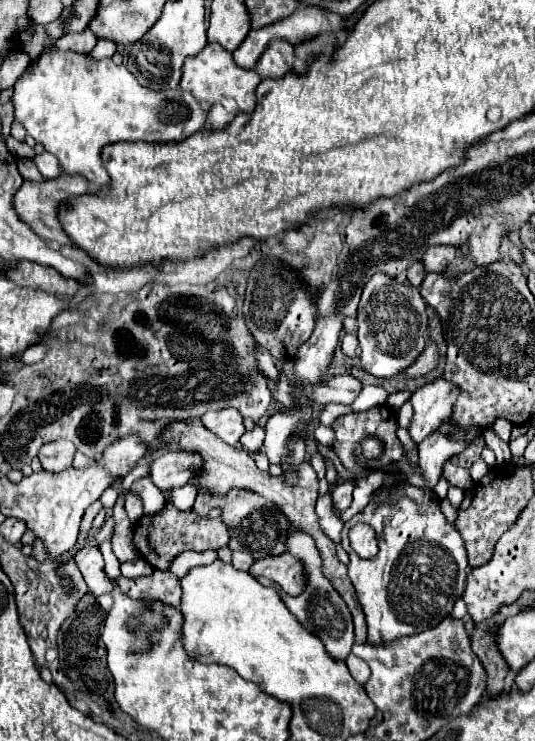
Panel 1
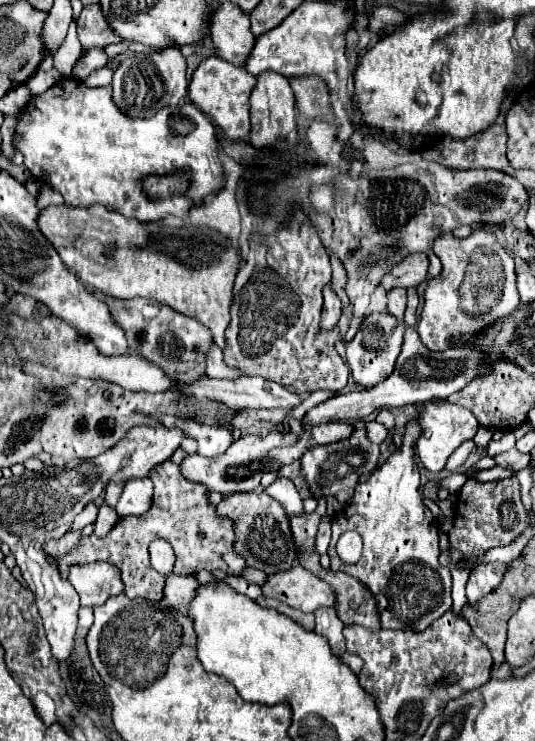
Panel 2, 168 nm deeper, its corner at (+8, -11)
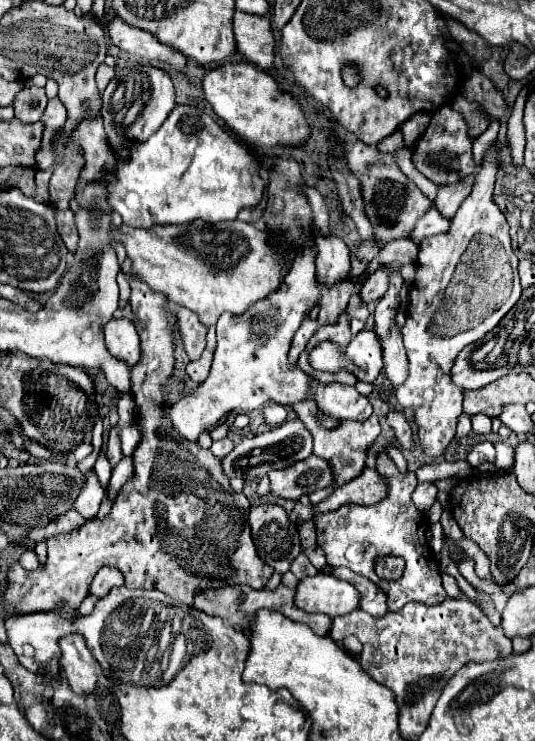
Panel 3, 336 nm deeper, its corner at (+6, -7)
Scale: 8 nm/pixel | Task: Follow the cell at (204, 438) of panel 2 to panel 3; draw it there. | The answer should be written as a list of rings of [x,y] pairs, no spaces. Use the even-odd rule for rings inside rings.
[[[224,437],[224,439],[220,439],[220,441],[212,441],[212,447],[210,447],[210,451],[216,455],[216,457],[226,457],[230,451],[234,449],[234,441],[230,439],[230,437]]]

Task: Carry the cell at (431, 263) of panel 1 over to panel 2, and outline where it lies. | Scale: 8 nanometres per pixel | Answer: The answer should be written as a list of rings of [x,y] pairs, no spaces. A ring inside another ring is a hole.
[[[408,255],[408,259],[404,259],[404,263],[396,265],[384,279],[382,279],[382,287],[394,289],[394,287],[418,287],[420,283],[426,281],[428,275],[428,257],[426,255]]]

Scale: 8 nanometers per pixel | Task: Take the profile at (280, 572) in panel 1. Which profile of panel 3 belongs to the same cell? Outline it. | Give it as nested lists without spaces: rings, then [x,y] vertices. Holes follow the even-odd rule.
[[[318,573],[300,581],[296,587],[296,605],[308,613],[338,617],[360,609],[360,593],[348,581]]]

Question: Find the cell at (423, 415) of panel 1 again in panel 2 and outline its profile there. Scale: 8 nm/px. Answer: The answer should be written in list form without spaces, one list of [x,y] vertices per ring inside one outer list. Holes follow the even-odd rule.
[[[414,417],[404,425],[402,447],[398,447],[366,483],[358,483],[348,507],[332,519],[332,541],[328,549],[332,571],[342,571],[368,587],[376,599],[380,627],[390,631],[424,631],[452,607],[452,575],[448,567],[438,563],[436,519],[424,507],[418,493],[420,473],[414,459],[418,437],[420,423]],[[348,529],[358,531],[364,539],[362,557],[354,565],[344,565],[334,551],[340,533]]]

